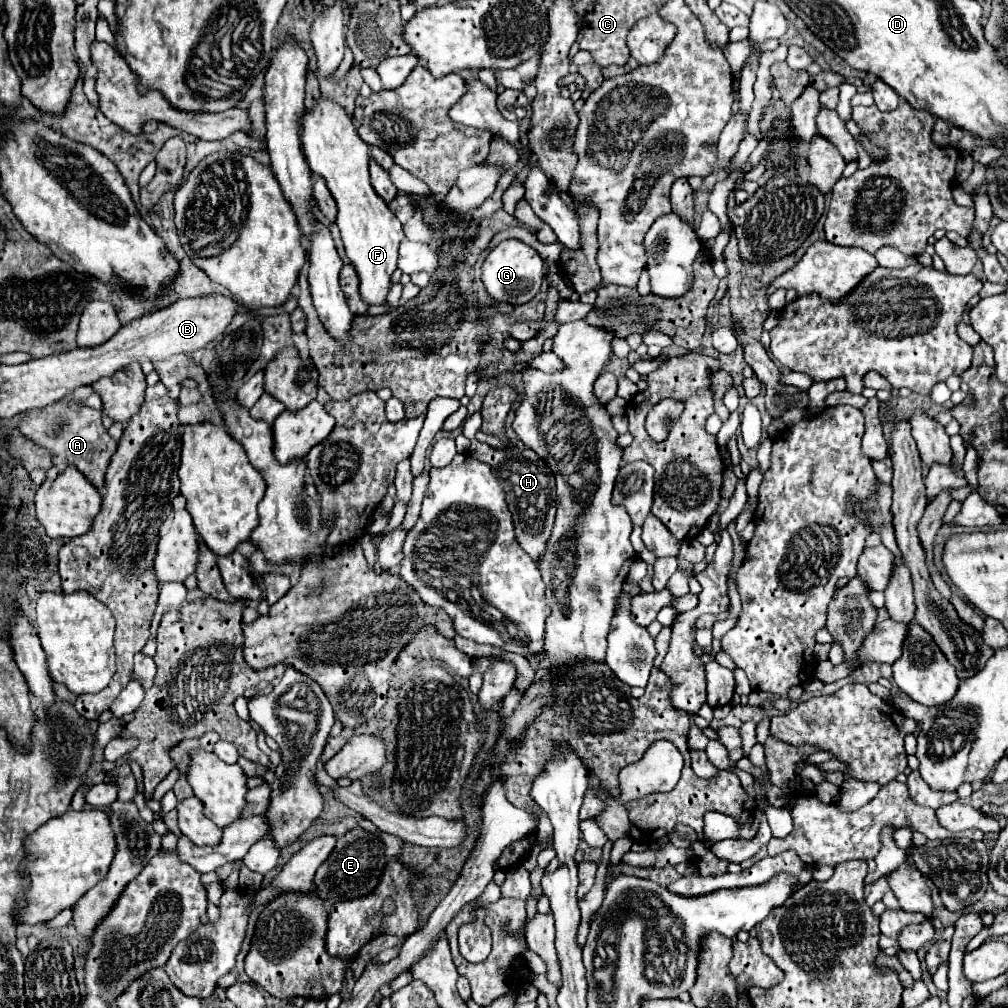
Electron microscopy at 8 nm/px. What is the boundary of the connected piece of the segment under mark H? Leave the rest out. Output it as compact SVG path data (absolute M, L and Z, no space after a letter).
M479 412L467 417L463 423L463 435L469 438L470 454L478 460L484 460L492 466L494 476L498 478L500 486L506 490L506 500L510 506L510 512L514 516L514 528L516 528L516 540L524 548L526 554L532 556L532 560L538 560L542 552L546 550L546 540L550 536L550 528L554 524L556 514L556 486L554 486L554 474L548 468L548 464L538 458L532 450L492 450L488 444L478 442L475 435L482 425L482 417Z

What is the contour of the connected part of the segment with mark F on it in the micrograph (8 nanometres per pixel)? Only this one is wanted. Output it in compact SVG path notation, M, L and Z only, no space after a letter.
M320 100L314 110L302 118L302 150L314 174L322 176L338 204L338 228L356 274L360 278L360 298L366 306L386 304L392 272L398 268L398 246L404 238L402 224L390 212L388 204L374 192L368 170L368 144L358 136L352 120L332 100Z

